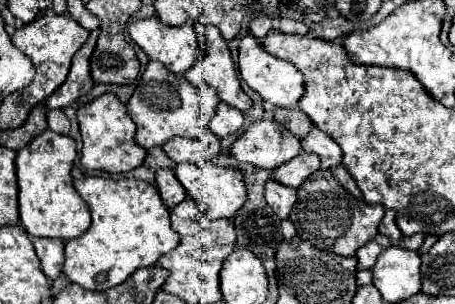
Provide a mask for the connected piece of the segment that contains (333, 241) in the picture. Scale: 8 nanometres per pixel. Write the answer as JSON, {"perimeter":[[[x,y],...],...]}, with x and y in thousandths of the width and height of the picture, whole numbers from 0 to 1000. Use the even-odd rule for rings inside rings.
{"perimeter":[[[701,556],[670,602],[648,628],[644,615],[626,615],[622,602],[604,602],[604,589],[591,589],[582,609],[582,655],[591,681],[618,714],[640,720],[653,753],[653,780],[666,793],[684,793],[692,813],[732,826],[754,845],[780,839],[780,826],[815,793],[829,773],[833,727],[846,701],[837,674],[811,674],[780,655],[736,582],[727,563]],[[644,681],[644,688],[640,688]],[[640,694],[640,707],[635,707]]]}

